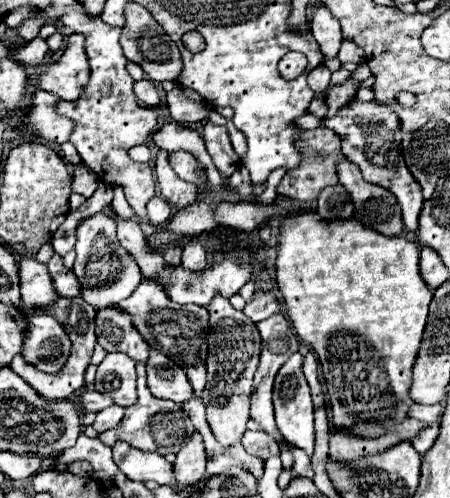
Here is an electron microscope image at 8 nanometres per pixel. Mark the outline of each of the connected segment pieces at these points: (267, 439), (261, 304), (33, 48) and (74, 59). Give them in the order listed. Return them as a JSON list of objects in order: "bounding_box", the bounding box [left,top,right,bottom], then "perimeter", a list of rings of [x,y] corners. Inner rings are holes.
[{"bounding_box":[242,430,280,460],"perimeter":[[[246,430],[242,436],[242,446],[246,448],[248,454],[258,456],[262,460],[268,460],[270,456],[280,456],[280,448],[276,440],[272,440],[272,436],[268,436],[266,432]]]},{"bounding_box":[243,294,281,324],"perimeter":[[[262,294],[252,298],[243,308],[243,312],[254,324],[281,311],[280,301],[272,294]]]},{"bounding_box":[12,36,48,68],"perimeter":[[[36,36],[32,42],[18,46],[18,48],[12,52],[12,58],[18,60],[20,64],[28,66],[28,68],[34,68],[34,66],[38,66],[38,64],[44,60],[46,52],[48,52],[46,40],[40,38],[40,36]]]},{"bounding_box":[36,34,90,100],"perimeter":[[[72,34],[68,36],[62,58],[38,74],[36,86],[56,94],[62,100],[76,100],[84,84],[88,84],[88,78],[90,68],[84,52],[84,36]]]}]

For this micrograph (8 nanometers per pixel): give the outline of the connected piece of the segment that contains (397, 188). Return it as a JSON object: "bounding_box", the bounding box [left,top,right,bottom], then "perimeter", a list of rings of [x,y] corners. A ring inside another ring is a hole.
{"bounding_box":[320,100,424,230],"perimeter":[[[350,100],[332,118],[324,118],[320,126],[332,128],[336,132],[336,136],[340,136],[342,154],[360,168],[366,182],[380,184],[398,198],[398,202],[402,206],[404,226],[408,230],[416,230],[424,198],[422,198],[420,184],[412,178],[410,170],[406,168],[404,160],[400,158],[402,132],[400,132],[400,120],[398,120],[396,112],[386,104],[376,104],[376,100],[370,100],[370,102]]]}

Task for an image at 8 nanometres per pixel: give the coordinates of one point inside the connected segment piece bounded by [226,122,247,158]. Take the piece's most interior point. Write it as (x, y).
(238, 140)

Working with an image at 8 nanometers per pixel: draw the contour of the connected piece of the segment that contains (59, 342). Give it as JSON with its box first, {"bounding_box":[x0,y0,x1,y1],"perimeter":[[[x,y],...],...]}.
{"bounding_box":[22,314,70,374],"perimeter":[[[48,314],[28,320],[22,358],[46,374],[58,374],[70,356],[70,340],[64,328]]]}

